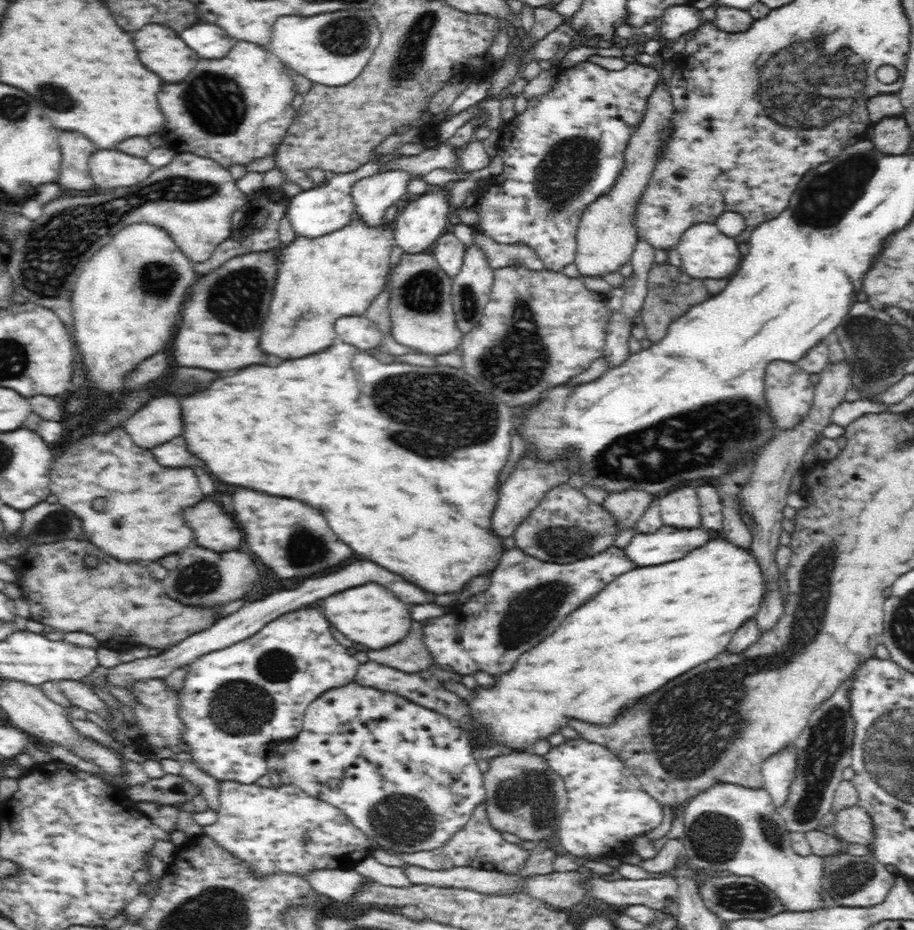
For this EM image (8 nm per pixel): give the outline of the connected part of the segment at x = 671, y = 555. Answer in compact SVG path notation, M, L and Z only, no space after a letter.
M662 526L648 534L636 532L622 551L636 568L656 566L682 558L709 539L710 534L702 528L680 530Z

